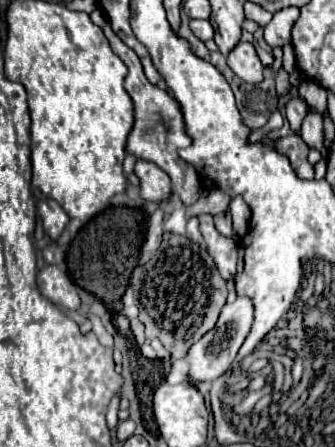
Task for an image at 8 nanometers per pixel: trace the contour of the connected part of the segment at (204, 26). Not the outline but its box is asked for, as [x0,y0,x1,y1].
[190,19,214,41]

